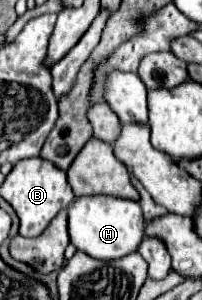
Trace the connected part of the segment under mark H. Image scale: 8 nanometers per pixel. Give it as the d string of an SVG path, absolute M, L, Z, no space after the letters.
M91 195L77 197L67 209L67 229L71 243L85 251L87 255L103 261L119 259L125 253L137 251L143 241L143 213L137 201L111 197L111 195Z

